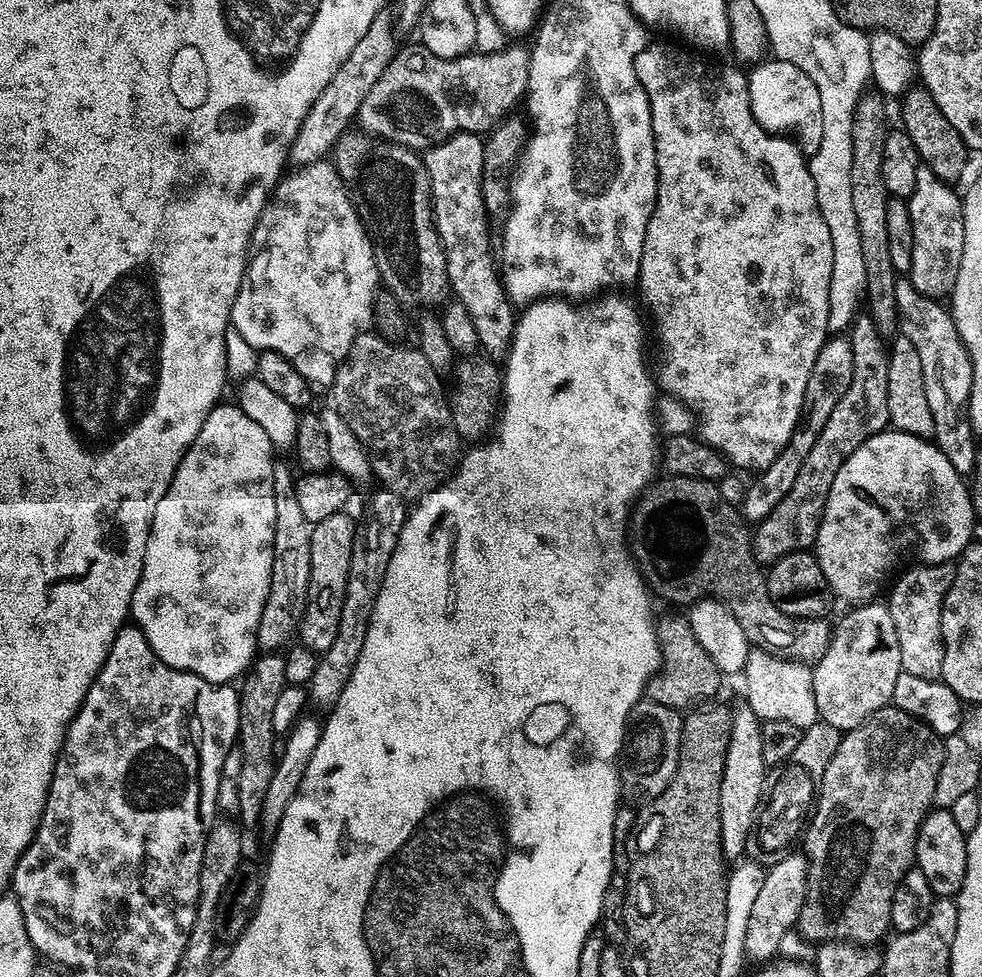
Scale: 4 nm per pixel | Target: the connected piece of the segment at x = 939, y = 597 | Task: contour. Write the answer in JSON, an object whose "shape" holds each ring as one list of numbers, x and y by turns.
{"shape":[[951,563,925,564,912,568,886,597,894,630,898,630,898,650,902,650,902,671,918,678,940,680,942,670,942,606,954,582,955,567]]}

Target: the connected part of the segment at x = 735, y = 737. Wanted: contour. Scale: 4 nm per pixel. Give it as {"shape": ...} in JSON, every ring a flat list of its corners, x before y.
{"shape":[[741,706,732,712,730,726,730,746,726,750,726,766,722,774,722,790,718,810,722,822,722,850,725,857,737,858,745,855,746,838,750,838,750,826,754,826,754,814,758,810,758,802,762,798,766,765,762,756,762,721,754,714,754,710]]}

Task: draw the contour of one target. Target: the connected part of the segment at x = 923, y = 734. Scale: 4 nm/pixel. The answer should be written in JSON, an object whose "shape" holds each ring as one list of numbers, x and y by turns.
{"shape":[[895,706,879,708,870,714,856,728,843,733,838,742,838,750,834,750,834,758,826,766,818,785,818,799,814,804,814,811,806,824,806,831,802,836,803,855,808,858,808,889,804,905,800,911,798,932,808,940,823,942,825,940,850,940,857,944,873,945,876,941,883,941,890,932,890,902,894,898,894,890,902,882,902,878,916,863,916,839,918,830,922,826,924,817,933,807,934,786,938,786,938,770,942,770,944,757,944,742,941,736,929,724,924,724,916,716,906,714,906,710]]}

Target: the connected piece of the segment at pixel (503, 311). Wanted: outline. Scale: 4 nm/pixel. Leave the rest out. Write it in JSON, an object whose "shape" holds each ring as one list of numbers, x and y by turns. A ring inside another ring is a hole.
{"shape":[[459,132,438,146,427,149,422,159,430,174,432,216,436,220,436,229,446,254,448,287,451,295,462,306,466,306,466,314,470,314,470,322,474,322,474,330,478,330,478,342,483,355,493,362,507,361,516,334,518,312,504,288,497,253,496,256,492,253,492,232,488,229,490,213,487,205,484,204,483,194,484,140,474,132]]}

